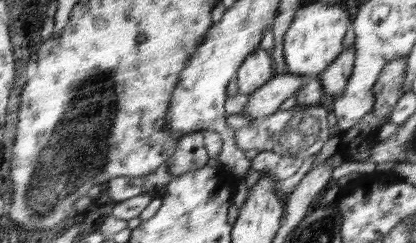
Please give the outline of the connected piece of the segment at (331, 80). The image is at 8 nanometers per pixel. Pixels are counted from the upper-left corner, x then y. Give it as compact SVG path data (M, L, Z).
M347 47L344 52L340 54L332 65L319 75L320 93L327 93L333 99L338 98L347 88L349 76L352 75L352 69L355 59L355 47Z

